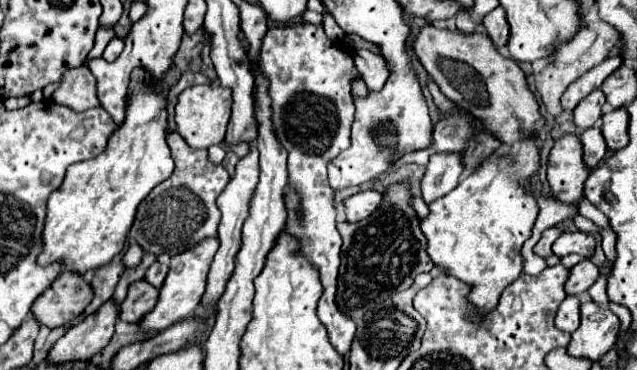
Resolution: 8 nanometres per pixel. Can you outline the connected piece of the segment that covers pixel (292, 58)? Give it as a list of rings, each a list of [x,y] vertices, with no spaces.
[[[292,23],[270,27],[260,49],[260,67],[268,77],[272,97],[272,125],[278,141],[288,151],[288,191],[286,191],[286,231],[298,237],[300,253],[318,269],[324,295],[318,301],[318,317],[326,325],[330,343],[338,353],[350,351],[356,323],[336,307],[336,275],[340,265],[340,233],[336,229],[334,191],[328,183],[326,165],[350,145],[350,125],[354,121],[352,49],[344,41],[330,41],[322,25]]]

